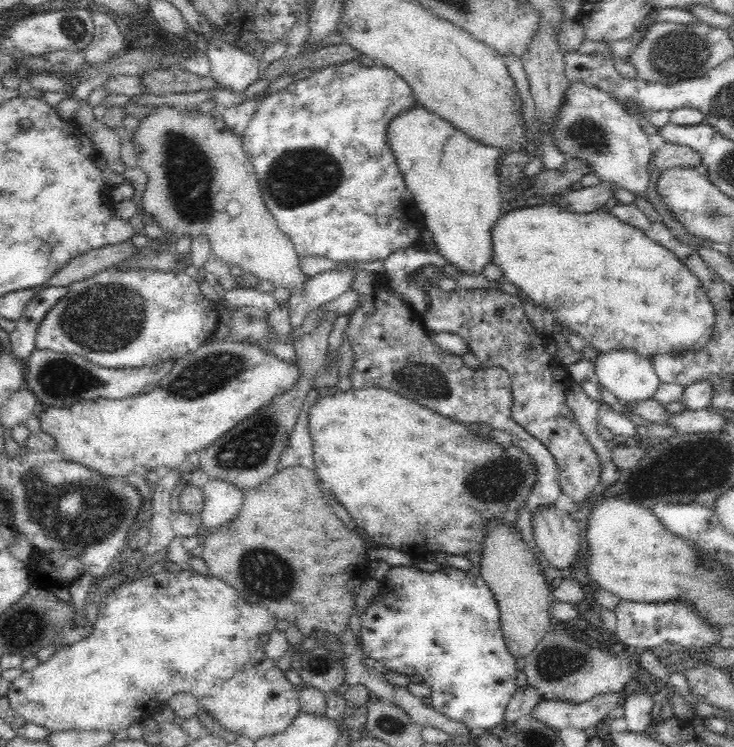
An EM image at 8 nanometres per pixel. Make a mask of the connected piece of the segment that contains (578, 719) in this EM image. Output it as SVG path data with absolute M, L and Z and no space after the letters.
M608 692L586 702L571 703L563 700L542 699L530 712L529 717L558 731L564 728L577 728L586 731L588 726L598 724L606 718L616 705L620 704L618 693Z

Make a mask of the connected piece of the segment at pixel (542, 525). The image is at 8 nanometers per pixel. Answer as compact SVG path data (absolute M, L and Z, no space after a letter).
M555 506L531 512L534 541L550 567L564 569L580 558L582 540L578 524Z

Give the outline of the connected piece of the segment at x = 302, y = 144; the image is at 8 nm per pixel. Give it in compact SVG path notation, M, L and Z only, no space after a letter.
M354 61L333 64L316 69L316 72L304 80L294 81L291 85L281 91L270 93L259 105L248 123L242 136L244 151L256 169L262 196L268 210L274 215L278 228L286 233L294 243L297 253L306 256L314 255L329 258L335 262L357 261L376 262L386 260L398 248L419 247L422 232L426 229L422 215L414 204L406 188L402 173L398 169L390 146L385 140L386 126L388 122L400 114L402 110L408 110L410 106L416 106L417 100L410 86L390 68L380 67L378 64L364 68Z

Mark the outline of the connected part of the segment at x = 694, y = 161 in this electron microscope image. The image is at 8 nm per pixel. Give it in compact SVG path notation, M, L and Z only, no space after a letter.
M666 144L662 148L658 148L653 152L650 164L648 164L648 172L658 173L658 176L671 168L676 167L694 167L700 164L699 155L692 151L688 146L680 144Z

